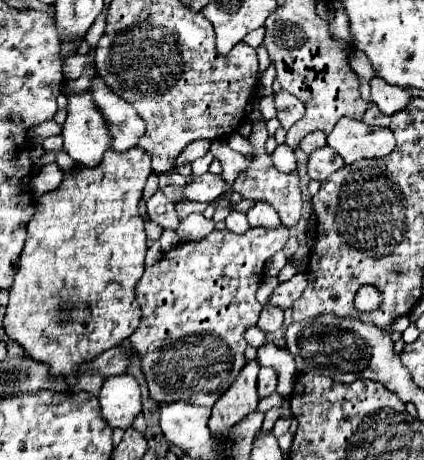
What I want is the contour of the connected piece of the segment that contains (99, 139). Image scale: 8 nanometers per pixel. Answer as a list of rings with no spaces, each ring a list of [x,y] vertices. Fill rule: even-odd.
[[[90,91],[82,93],[68,93],[68,117],[62,127],[62,139],[64,139],[64,151],[80,165],[94,167],[98,161],[102,161],[104,153],[110,149],[112,133],[106,127],[106,119],[100,113],[98,105],[94,105],[94,99],[90,97]]]

